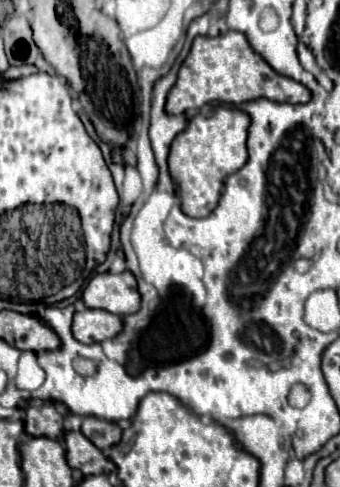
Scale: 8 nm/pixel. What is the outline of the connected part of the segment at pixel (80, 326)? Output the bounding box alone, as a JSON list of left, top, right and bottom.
[72,309,124,343]

